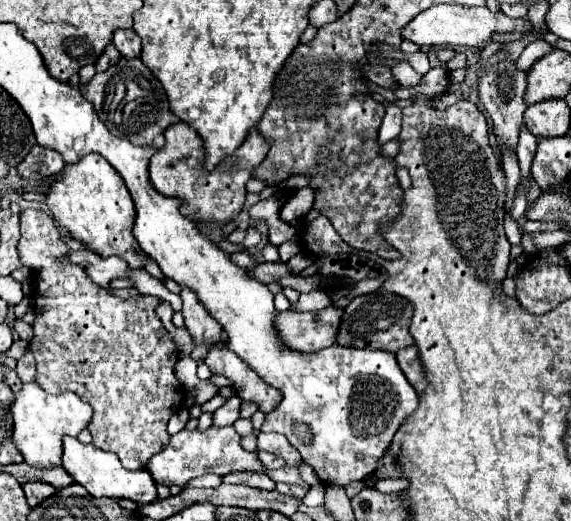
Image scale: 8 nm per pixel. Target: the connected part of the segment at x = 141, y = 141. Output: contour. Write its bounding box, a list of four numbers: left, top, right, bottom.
[80,58,180,148]

